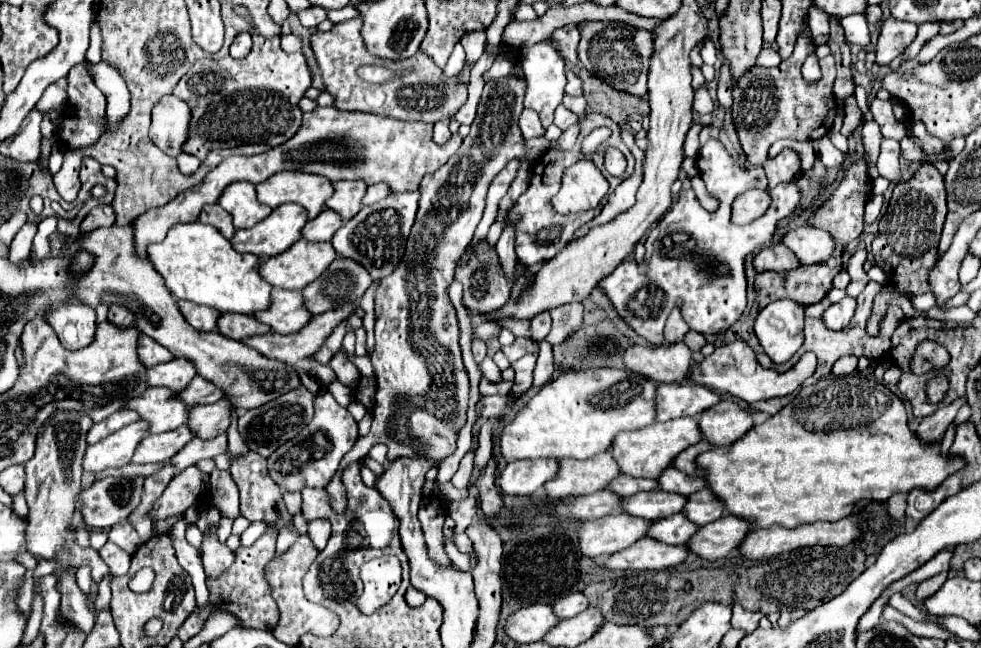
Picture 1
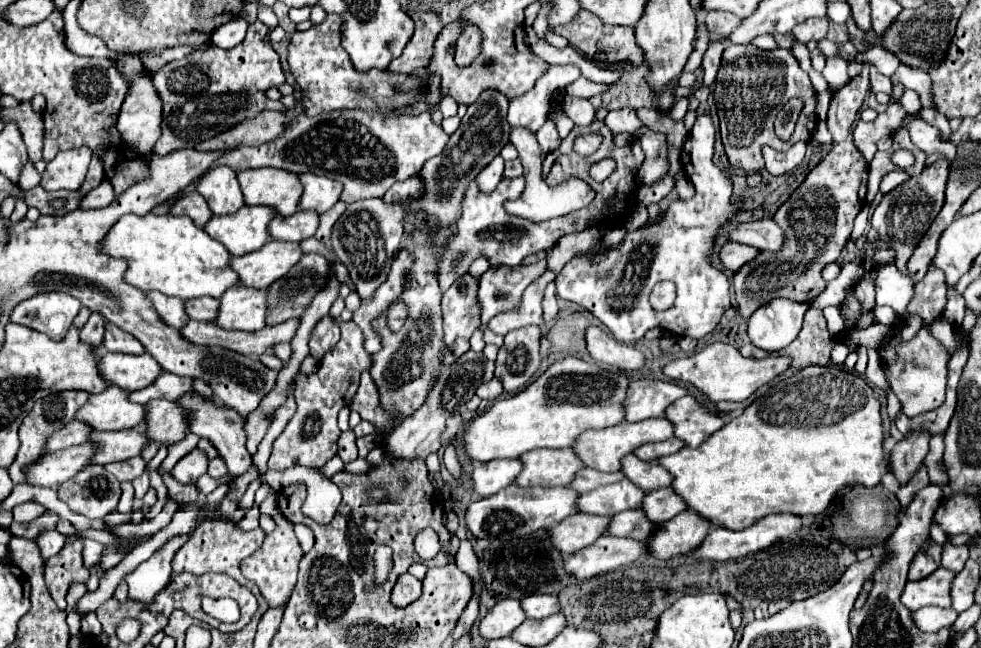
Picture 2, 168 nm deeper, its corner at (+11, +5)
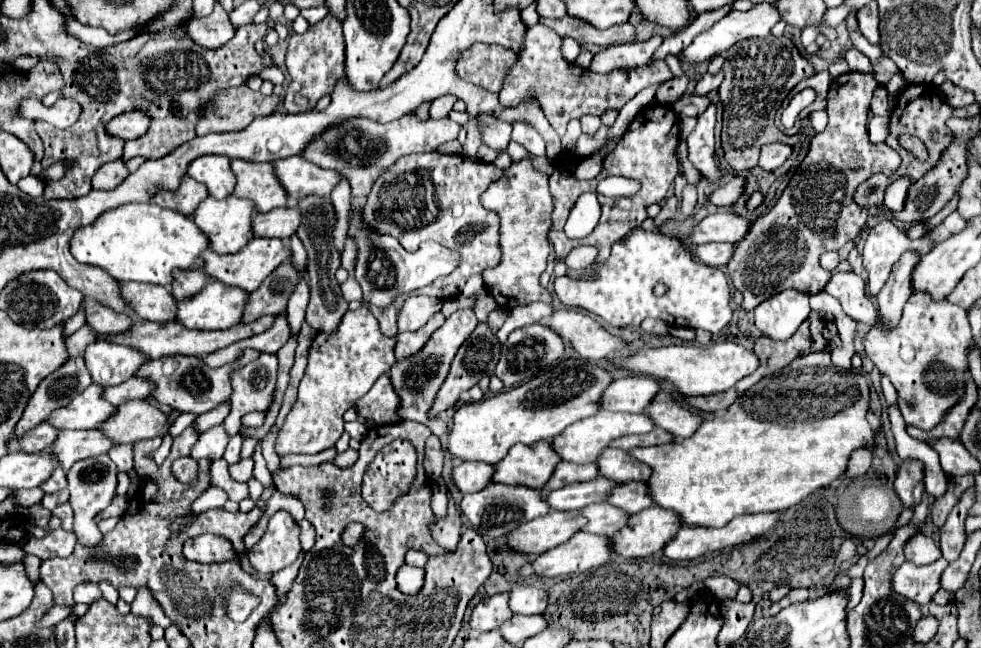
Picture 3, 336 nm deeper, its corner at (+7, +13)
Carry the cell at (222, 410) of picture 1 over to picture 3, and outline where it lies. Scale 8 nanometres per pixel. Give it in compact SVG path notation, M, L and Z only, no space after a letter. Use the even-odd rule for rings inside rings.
M132 400L100 424L100 432L114 444L134 444L142 438L164 436L168 430L168 416L152 408L144 400Z

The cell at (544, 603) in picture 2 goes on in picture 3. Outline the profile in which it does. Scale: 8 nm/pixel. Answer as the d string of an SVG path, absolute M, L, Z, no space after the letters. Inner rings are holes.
M516 586L510 592L508 606L514 614L542 614L548 604L548 594L534 586Z

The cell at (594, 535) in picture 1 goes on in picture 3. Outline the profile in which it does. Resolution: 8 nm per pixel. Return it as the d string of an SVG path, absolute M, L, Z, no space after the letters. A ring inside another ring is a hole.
M552 512L542 518L534 518L524 526L518 526L506 534L506 544L518 554L542 554L572 538L584 526L584 518L576 512Z

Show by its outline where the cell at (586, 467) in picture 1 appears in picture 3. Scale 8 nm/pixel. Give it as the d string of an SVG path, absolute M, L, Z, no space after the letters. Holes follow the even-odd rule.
M534 442L532 446L516 444L496 464L492 482L508 486L530 486L540 490L556 468L556 458L550 442Z

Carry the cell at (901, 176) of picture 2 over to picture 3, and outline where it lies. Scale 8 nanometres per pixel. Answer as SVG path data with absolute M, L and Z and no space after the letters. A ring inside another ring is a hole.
M900 178L900 180L892 180L886 188L886 208L892 210L892 212L898 212L904 208L904 202L906 202L906 194L908 194L908 186L910 186L910 180L908 178Z

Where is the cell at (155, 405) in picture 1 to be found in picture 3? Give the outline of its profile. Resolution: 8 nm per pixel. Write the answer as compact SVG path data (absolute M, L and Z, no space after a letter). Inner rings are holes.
M88 386L80 396L76 396L68 406L52 410L48 416L48 424L56 430L90 430L98 428L100 422L108 420L116 408L108 406L104 398L100 398L100 386Z

